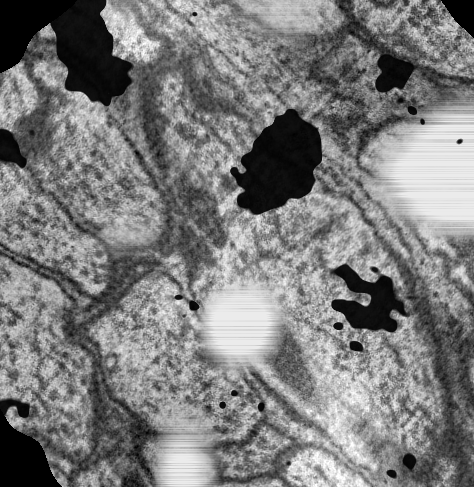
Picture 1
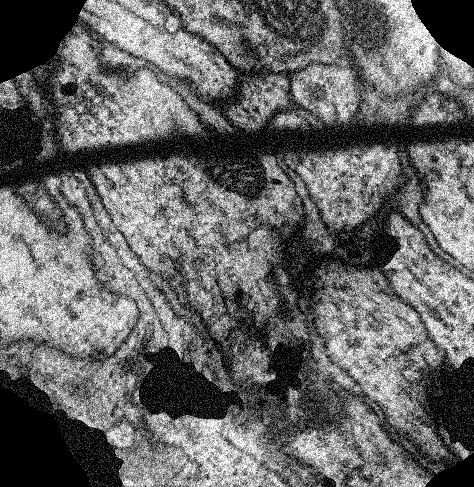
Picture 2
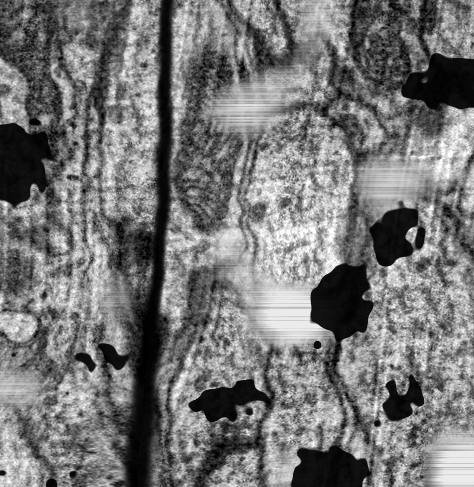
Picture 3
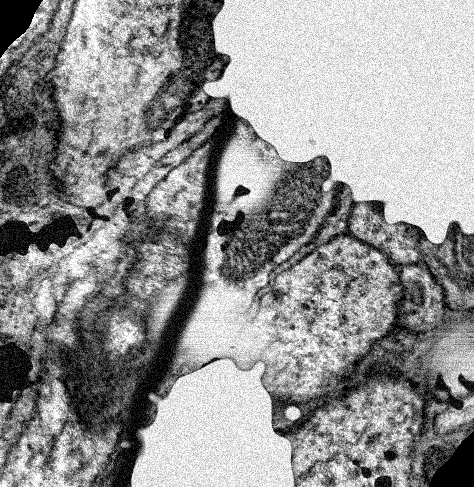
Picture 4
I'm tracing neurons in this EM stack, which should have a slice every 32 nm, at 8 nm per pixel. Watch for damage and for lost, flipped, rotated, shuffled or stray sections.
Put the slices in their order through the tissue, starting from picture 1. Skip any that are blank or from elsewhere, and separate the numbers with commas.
1, 2, 4, 3

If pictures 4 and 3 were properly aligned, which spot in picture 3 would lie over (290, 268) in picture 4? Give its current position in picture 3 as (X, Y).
(250, 179)

